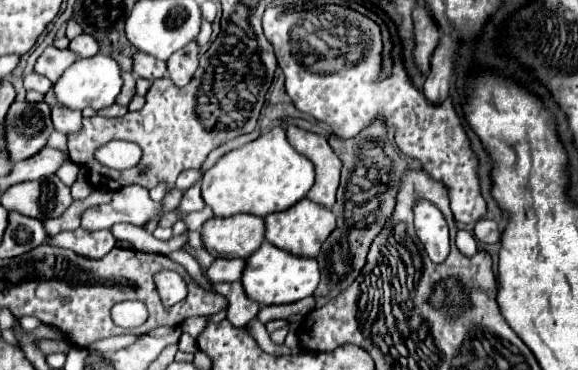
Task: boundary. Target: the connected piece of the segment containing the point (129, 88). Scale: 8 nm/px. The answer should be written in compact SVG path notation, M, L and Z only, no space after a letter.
M123 73L123 89L121 89L121 93L119 93L119 97L117 97L117 103L121 103L121 105L129 105L131 103L131 99L133 99L133 95L135 95L135 77L133 77L133 73Z

